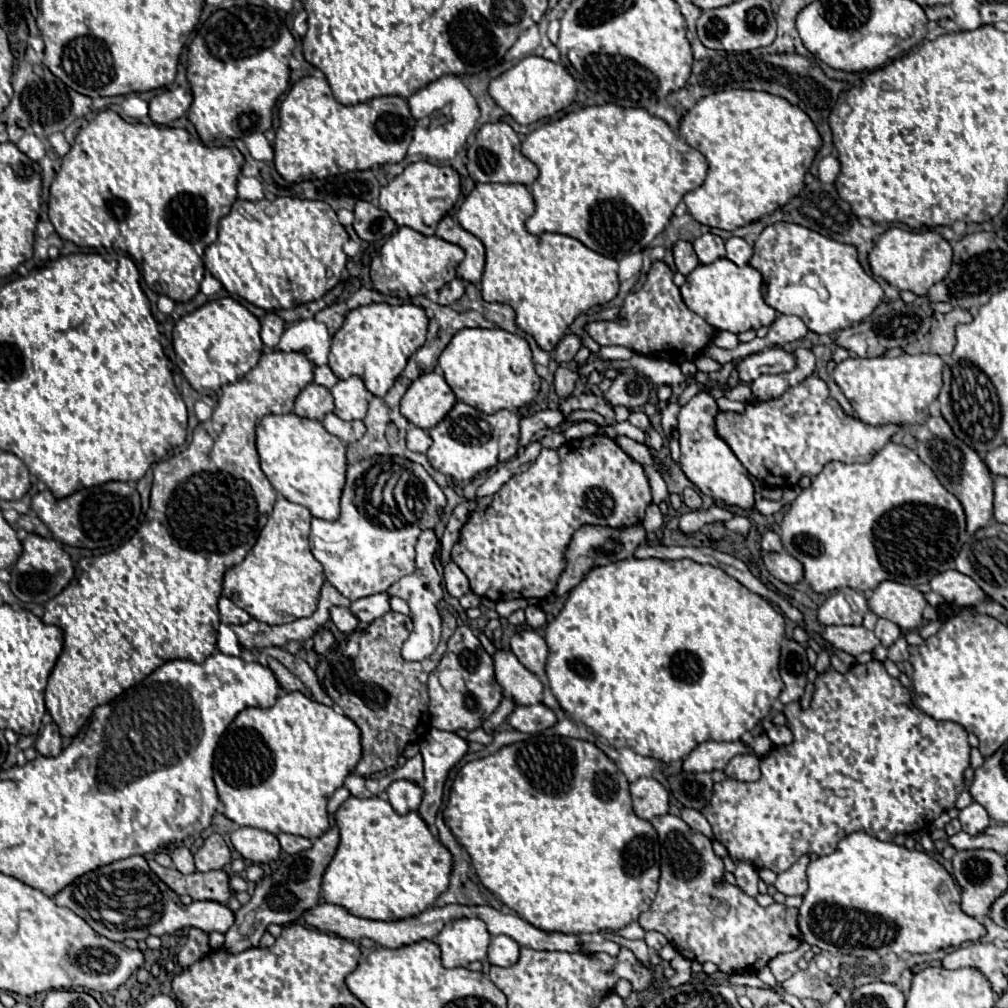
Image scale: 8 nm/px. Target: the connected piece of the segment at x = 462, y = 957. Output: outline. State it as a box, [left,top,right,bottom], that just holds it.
[436,919,490,967]

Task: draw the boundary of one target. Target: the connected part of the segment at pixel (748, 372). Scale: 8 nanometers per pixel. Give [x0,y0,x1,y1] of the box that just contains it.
[736,347,796,385]

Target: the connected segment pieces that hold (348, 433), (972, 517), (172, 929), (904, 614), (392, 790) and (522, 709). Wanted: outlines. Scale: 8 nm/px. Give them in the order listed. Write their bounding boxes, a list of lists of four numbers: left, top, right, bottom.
[[322,413,366,443],[914,415,992,533],[54,855,236,941],[868,581,926,631],[386,781,422,815],[508,703,556,733]]

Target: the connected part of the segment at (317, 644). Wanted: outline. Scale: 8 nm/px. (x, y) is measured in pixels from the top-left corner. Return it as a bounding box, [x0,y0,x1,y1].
[314,629,334,653]

